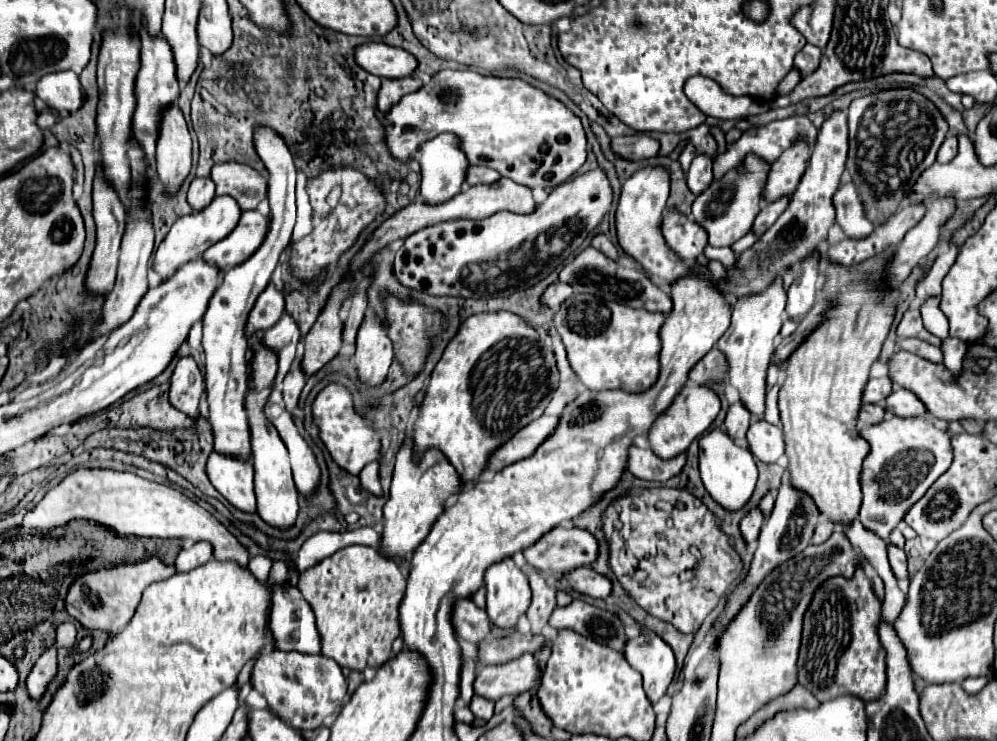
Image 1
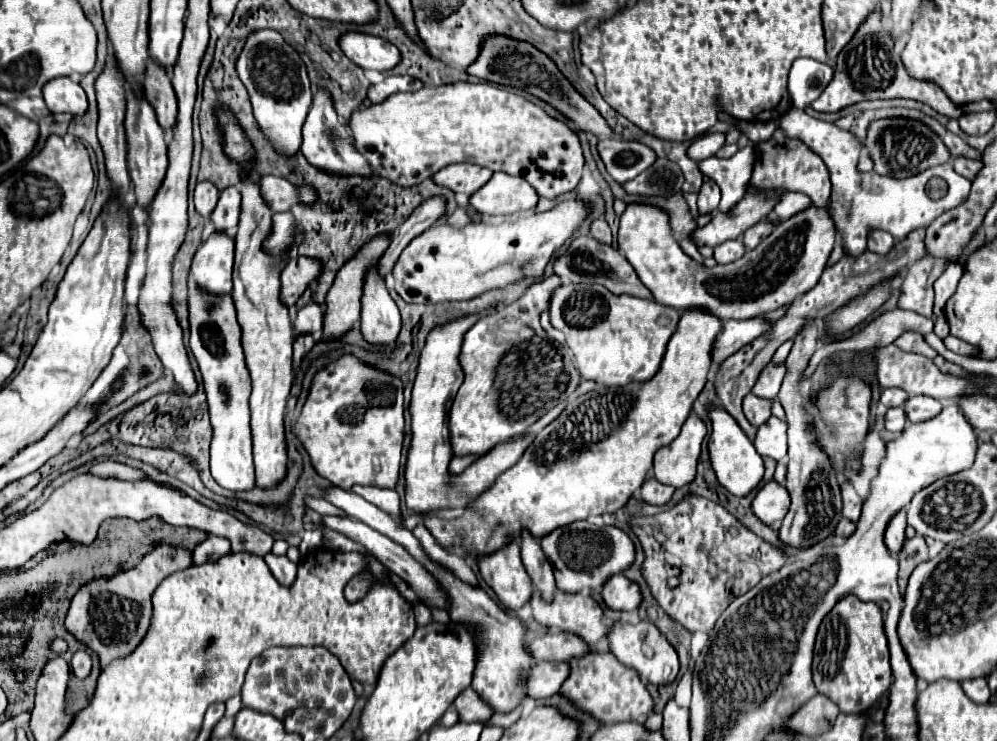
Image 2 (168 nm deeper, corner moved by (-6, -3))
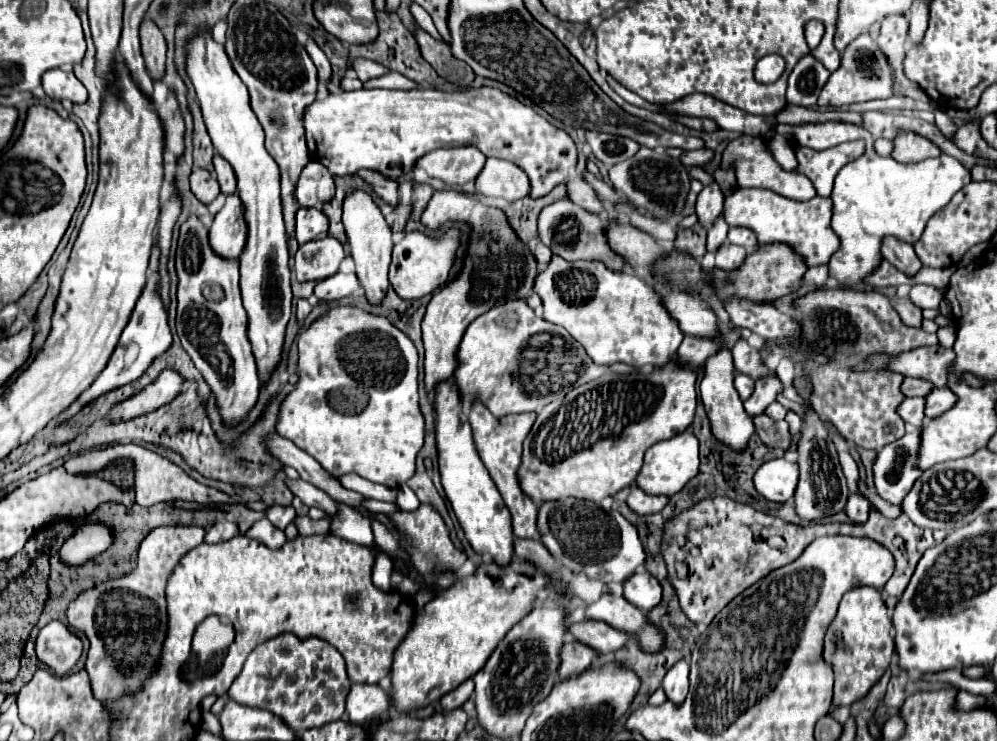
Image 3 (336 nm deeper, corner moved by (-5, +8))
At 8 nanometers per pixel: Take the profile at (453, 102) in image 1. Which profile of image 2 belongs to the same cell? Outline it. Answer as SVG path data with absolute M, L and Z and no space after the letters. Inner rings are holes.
M453 83L441 87L423 87L415 93L393 93L385 101L359 107L349 119L355 149L369 161L379 177L401 187L413 187L451 163L475 163L491 171L503 171L523 177L539 197L555 199L577 187L583 173L583 151L577 135L561 121L551 119L541 107L527 99L503 91L491 83Z

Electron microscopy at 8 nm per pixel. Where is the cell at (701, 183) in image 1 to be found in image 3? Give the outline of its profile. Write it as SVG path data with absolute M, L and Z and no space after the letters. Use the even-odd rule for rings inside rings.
M716 182L704 186L696 200L698 222L704 226L710 226L716 220L716 216L722 212L722 206L724 206L724 194L720 186Z

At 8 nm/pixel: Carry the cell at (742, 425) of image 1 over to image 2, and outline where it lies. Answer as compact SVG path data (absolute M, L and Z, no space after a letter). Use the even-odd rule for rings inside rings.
M749 393L745 399L743 399L743 413L745 417L755 425L763 425L769 417L771 417L771 401L765 401L765 399L759 399L755 397L753 393Z

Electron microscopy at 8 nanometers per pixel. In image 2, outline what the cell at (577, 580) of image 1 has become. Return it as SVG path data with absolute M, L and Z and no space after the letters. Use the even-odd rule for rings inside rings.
M625 575L611 577L603 589L603 601L607 607L617 611L637 611L643 603L641 589L635 581L629 581Z

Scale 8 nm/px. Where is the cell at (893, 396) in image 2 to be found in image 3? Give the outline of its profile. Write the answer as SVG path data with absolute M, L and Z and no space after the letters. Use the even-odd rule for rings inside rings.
M904 378L900 390L904 390L904 396L924 396L932 390L932 384L918 378Z

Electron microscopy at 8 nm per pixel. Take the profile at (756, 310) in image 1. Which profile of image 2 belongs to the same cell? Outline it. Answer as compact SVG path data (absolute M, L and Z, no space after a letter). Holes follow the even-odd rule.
M757 319L757 321L723 321L721 333L717 335L713 349L711 349L713 363L723 363L727 357L737 353L739 347L745 347L747 343L757 339L767 329L771 329L771 325L765 323L763 319Z

